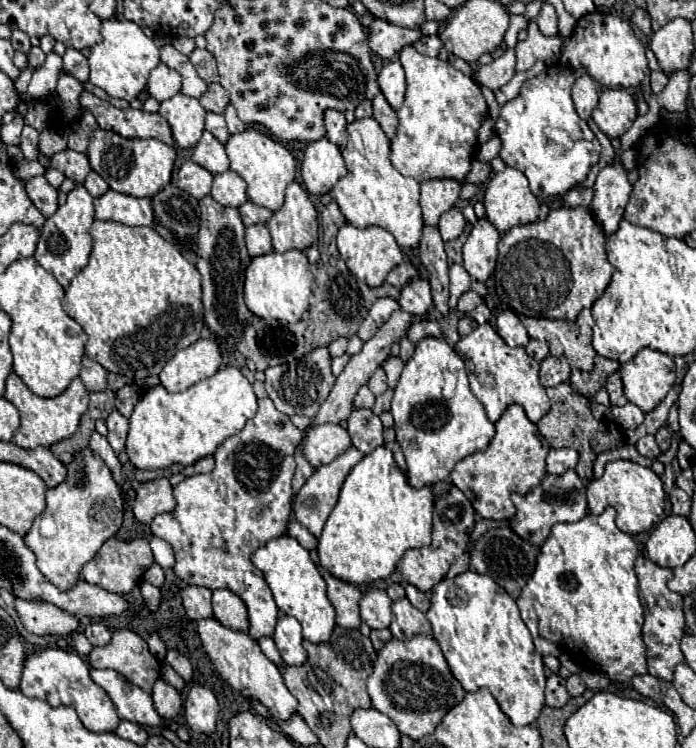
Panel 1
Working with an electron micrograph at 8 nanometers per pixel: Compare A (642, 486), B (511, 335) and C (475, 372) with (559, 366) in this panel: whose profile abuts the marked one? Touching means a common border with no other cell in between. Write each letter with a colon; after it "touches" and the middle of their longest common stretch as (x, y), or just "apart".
A: apart
B: apart
C: touches (538, 376)

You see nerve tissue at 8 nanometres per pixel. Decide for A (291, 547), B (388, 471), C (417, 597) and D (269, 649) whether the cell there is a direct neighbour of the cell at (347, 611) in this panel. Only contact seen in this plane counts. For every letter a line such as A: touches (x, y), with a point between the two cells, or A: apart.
A: touches (333, 608)
B: touches (342, 580)
C: apart
D: apart

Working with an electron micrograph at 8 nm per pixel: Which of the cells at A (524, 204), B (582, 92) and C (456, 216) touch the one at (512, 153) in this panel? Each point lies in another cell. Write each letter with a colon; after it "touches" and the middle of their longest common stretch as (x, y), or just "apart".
A: touches (527, 180)
B: touches (572, 98)
C: apart

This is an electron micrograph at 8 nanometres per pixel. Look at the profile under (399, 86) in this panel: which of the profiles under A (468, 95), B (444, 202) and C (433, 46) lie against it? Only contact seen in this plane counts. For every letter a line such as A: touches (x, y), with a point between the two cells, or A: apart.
A: touches (405, 82)
B: apart
C: apart

